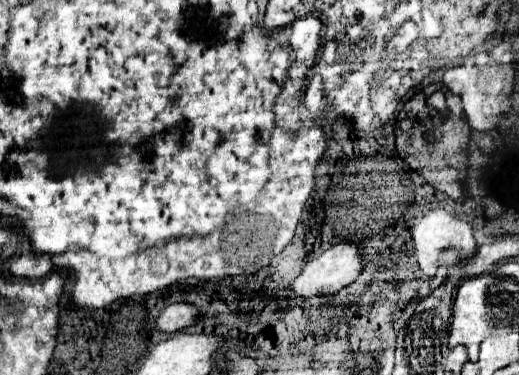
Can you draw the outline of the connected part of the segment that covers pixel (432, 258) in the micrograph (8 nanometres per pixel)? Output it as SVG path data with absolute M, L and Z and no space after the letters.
M436 208L430 210L428 214L424 214L420 218L420 222L412 228L412 242L414 242L414 250L416 250L416 258L420 264L420 270L426 276L434 276L438 270L438 252L446 250L446 248L454 248L458 252L462 252L460 256L464 258L472 258L476 254L476 240L472 236L472 228L468 222L452 216L450 212L446 212L444 208Z

